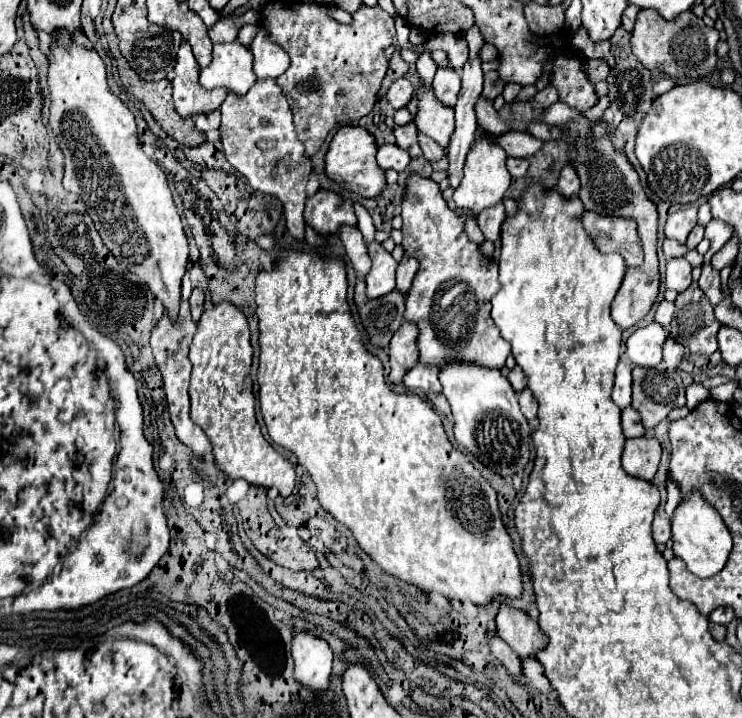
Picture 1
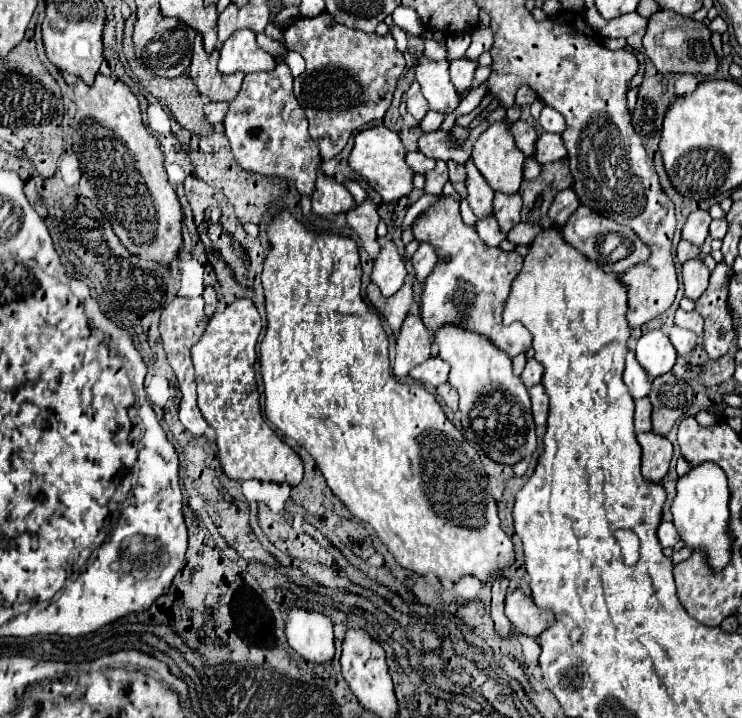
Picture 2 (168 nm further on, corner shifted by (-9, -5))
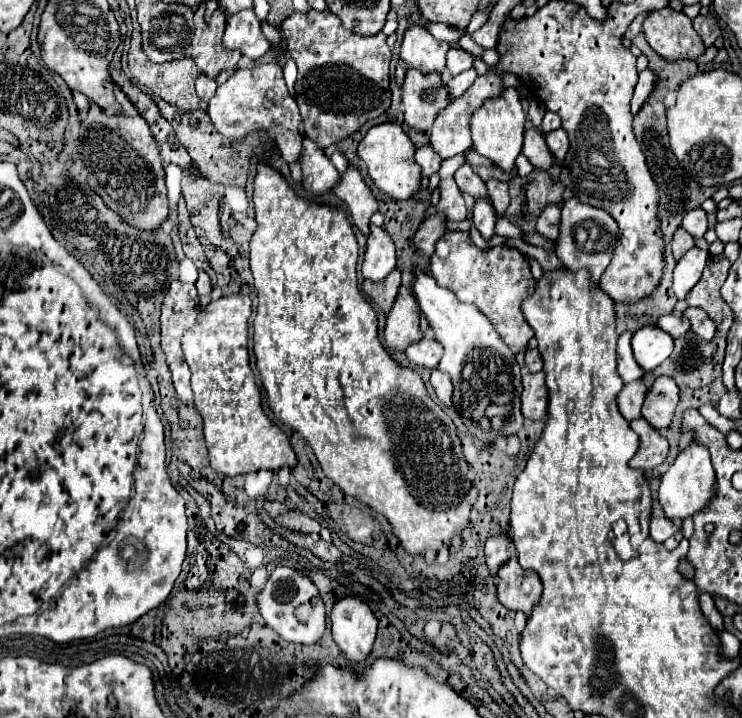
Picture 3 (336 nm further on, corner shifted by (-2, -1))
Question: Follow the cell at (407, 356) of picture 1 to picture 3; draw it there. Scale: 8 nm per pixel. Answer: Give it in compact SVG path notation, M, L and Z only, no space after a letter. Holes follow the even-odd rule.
M401 287L393 309L387 315L385 325L385 345L393 353L403 353L413 341L423 337L419 329L419 311L415 307L415 297L409 289Z

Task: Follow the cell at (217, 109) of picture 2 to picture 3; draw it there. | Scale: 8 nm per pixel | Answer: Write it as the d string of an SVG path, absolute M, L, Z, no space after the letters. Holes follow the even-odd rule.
M199 75L197 81L195 81L195 87L197 87L197 95L199 95L199 99L201 99L203 103L207 103L207 101L213 97L213 93L215 93L217 83L215 83L213 79L205 77L205 75Z

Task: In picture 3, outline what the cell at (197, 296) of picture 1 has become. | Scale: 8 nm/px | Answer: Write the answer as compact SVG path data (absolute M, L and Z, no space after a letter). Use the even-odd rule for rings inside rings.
M199 271L199 279L197 279L197 291L199 291L199 299L201 299L201 307L207 307L207 303L211 301L211 279L205 271Z

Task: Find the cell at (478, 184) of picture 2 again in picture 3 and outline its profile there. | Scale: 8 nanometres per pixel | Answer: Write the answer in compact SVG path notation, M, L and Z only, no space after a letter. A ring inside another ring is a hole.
M475 199L473 205L473 223L479 229L479 233L483 235L483 239L491 239L493 233L493 225L495 225L495 211L491 207L491 203L487 199Z

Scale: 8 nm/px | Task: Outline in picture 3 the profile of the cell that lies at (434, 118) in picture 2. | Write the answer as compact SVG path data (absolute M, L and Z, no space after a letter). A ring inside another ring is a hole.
M469 69L469 71L465 71L465 73L457 75L457 77L453 77L451 81L447 81L449 97L453 97L453 99L461 97L461 95L467 91L467 87L471 85L471 81L473 81L475 77L477 77L477 71L475 71L475 69Z

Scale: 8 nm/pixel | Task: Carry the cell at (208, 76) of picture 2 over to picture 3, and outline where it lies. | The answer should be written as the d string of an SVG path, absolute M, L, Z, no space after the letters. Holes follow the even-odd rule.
M199 7L195 11L195 33L191 41L191 59L199 67L199 71L211 79L217 79L221 71L237 67L241 53L221 49L221 37L225 31L225 17L217 9L209 23L203 21L205 9Z

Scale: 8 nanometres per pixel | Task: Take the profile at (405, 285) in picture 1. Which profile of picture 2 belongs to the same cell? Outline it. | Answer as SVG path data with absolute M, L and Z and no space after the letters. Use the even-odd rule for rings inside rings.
M422 243L418 247L418 251L412 255L412 267L416 273L416 281L422 283L430 275L430 271L434 269L436 261L438 261L438 257L436 257L434 247L430 243Z

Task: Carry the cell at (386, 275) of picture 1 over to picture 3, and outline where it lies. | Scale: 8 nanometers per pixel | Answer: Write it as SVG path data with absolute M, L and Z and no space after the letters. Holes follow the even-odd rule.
M371 225L371 233L367 237L367 251L361 273L365 279L377 283L383 281L395 269L395 245L385 229Z

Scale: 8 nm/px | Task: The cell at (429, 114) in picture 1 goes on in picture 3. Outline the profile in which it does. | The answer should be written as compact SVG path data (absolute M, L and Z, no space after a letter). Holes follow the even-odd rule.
M413 25L405 31L403 45L401 45L401 59L407 63L407 67L417 69L425 75L445 71L445 53L449 45L443 41L433 39L423 25Z

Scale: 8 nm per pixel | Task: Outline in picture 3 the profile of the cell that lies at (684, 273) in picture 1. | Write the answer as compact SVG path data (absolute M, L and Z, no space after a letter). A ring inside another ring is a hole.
M697 247L689 249L689 253L685 253L677 261L677 267L673 273L673 291L677 299L685 299L685 295L697 285L705 269L705 261L707 261L707 251L701 251Z

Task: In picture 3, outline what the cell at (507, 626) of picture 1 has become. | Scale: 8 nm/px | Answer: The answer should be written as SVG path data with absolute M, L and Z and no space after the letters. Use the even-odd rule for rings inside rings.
M509 559L499 569L497 577L499 577L497 583L499 601L503 603L503 607L529 615L533 607L539 603L543 593L539 577L531 571L523 571L517 559Z

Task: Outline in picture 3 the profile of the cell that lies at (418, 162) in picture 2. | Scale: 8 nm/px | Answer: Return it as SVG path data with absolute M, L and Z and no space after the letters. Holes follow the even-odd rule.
M423 145L423 147L419 147L419 149L415 151L415 161L417 161L417 165L421 167L423 175L425 175L425 177L431 177L433 173L439 171L439 165L441 165L443 159L437 157L437 153L433 153L433 149L431 149L429 145Z

